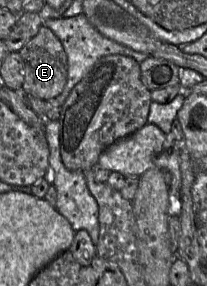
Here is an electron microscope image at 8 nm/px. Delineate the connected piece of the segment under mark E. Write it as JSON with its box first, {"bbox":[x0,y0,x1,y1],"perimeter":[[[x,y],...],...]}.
{"bbox":[18,25,67,101],"perimeter":[[[45,25],[18,52],[24,62],[24,82],[21,89],[26,96],[45,101],[54,99],[63,91],[67,80],[67,56],[56,35]]]}

